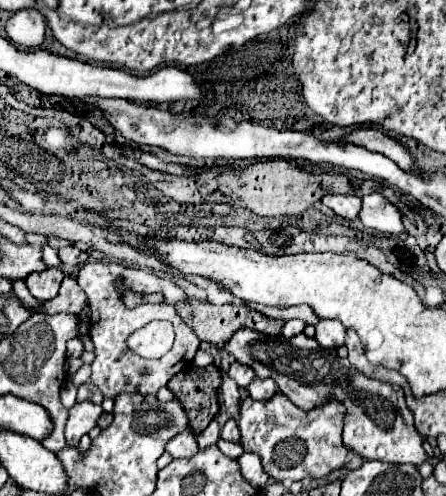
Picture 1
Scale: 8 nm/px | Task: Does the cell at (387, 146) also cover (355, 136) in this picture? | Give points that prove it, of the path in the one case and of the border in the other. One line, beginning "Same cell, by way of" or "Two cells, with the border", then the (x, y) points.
Same cell, by way of (371, 143)

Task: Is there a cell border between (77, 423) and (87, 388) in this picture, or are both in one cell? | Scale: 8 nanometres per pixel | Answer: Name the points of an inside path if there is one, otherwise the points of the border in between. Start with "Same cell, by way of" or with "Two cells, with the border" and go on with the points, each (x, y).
Two cells, with the border (77, 402), (83, 403), (84, 401), (91, 401), (96, 405), (101, 405)

